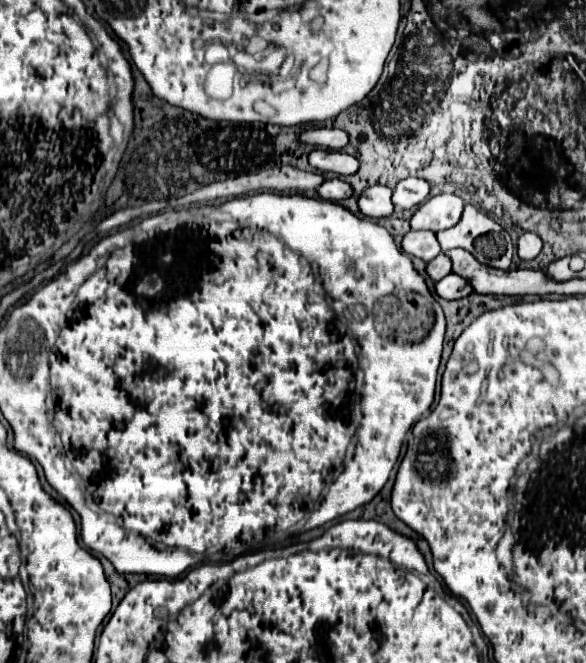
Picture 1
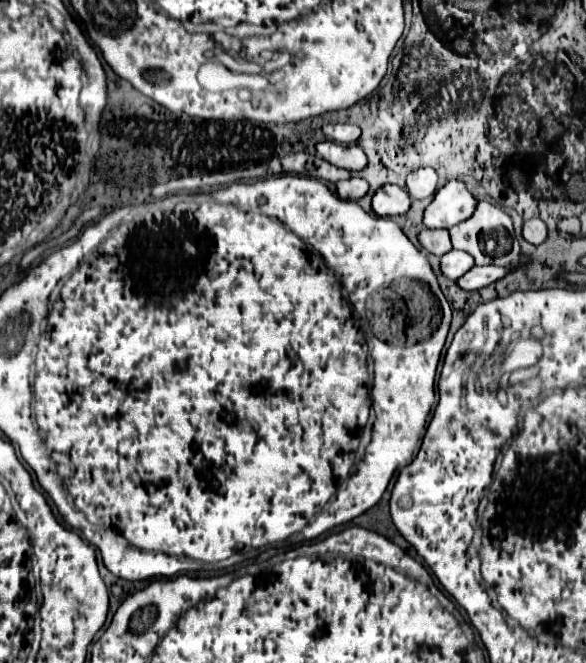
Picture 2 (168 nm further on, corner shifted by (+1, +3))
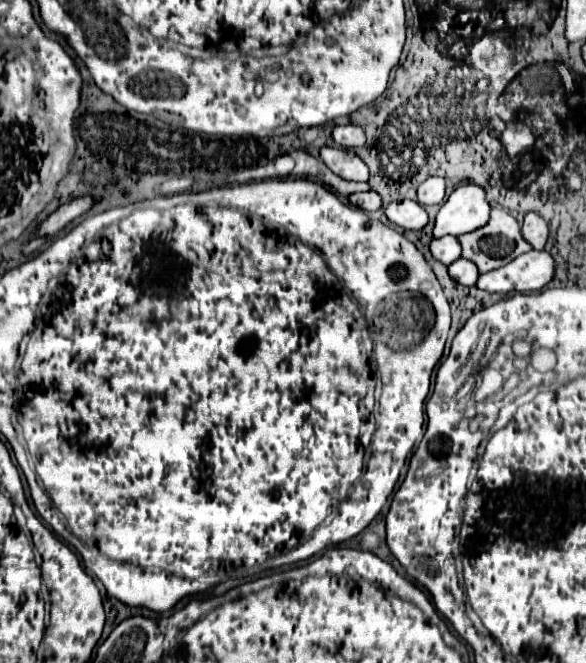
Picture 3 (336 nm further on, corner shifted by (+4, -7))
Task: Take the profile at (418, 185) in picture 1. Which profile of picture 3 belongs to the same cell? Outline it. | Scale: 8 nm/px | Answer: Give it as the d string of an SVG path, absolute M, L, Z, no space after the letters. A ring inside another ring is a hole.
M430 177L418 187L420 205L440 205L444 201L446 181L442 177Z

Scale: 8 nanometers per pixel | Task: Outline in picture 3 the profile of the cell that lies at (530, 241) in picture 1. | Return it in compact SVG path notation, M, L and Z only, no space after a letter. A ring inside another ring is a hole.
M526 213L522 223L522 235L534 249L544 249L548 239L548 225L538 213Z

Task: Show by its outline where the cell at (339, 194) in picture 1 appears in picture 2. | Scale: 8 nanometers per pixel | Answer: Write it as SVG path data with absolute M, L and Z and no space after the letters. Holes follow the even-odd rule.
M351 177L347 181L339 181L337 183L337 195L341 199L353 199L353 201L357 201L357 199L361 199L367 193L367 189L369 189L367 181L363 181L359 177Z

